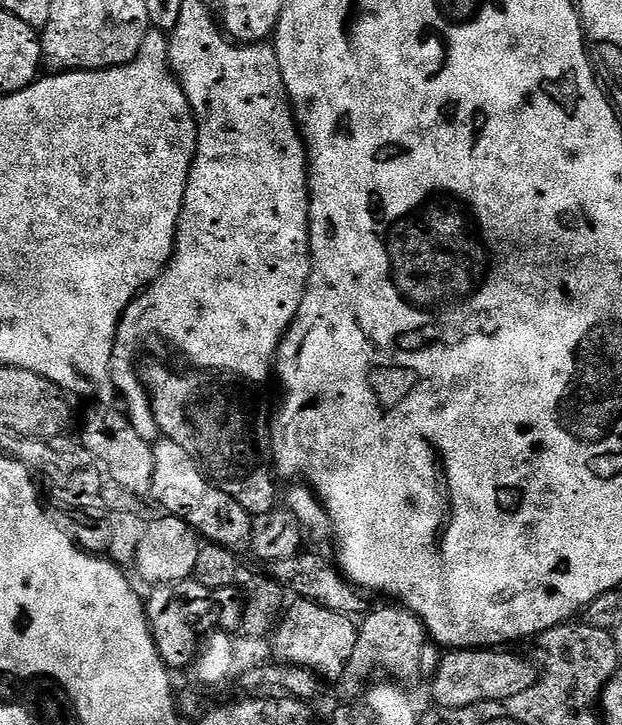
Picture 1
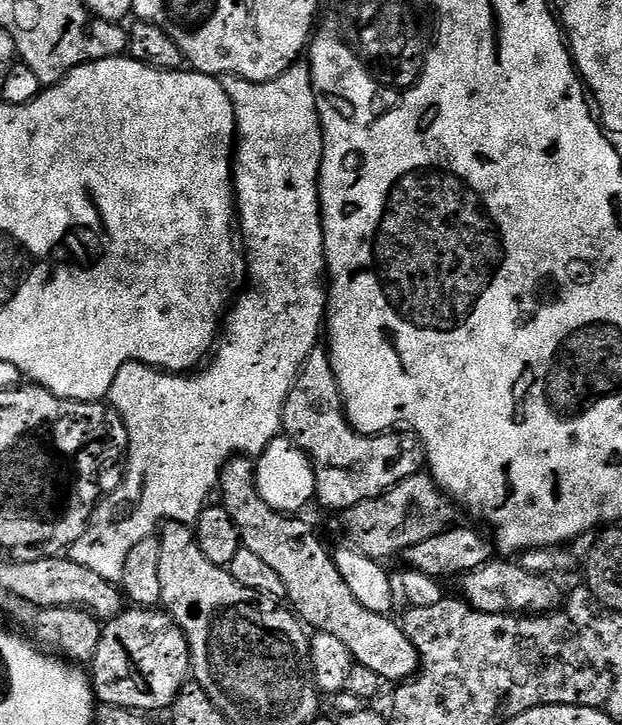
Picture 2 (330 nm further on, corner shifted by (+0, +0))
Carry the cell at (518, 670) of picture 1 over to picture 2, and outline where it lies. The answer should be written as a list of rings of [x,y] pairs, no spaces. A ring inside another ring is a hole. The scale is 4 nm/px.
[[[240,454],[224,465],[218,492],[224,495],[222,507],[238,526],[241,545],[254,550],[254,554],[282,578],[287,603],[305,625],[313,624],[313,629],[338,638],[349,650],[353,661],[376,672],[381,681],[390,680],[396,684],[416,674],[419,656],[403,627],[383,613],[366,610],[354,598],[336,566],[333,553],[328,553],[327,546],[316,537],[315,530],[306,521],[276,512],[263,501],[256,488],[256,464],[249,457]]]

